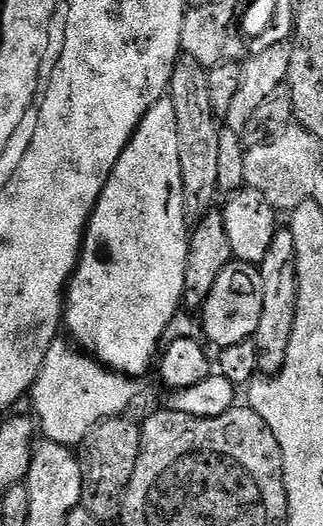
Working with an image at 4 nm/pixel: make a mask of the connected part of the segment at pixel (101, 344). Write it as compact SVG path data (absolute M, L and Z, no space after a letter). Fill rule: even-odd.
M164 96L134 129L134 135L120 160L116 160L116 168L112 168L98 203L90 213L82 239L82 253L64 295L65 333L67 330L71 334L69 337L103 366L131 379L140 379L150 366L150 357L159 353L162 333L168 322L183 305L184 264L189 247L184 184L180 180L176 110L172 108L169 97Z

